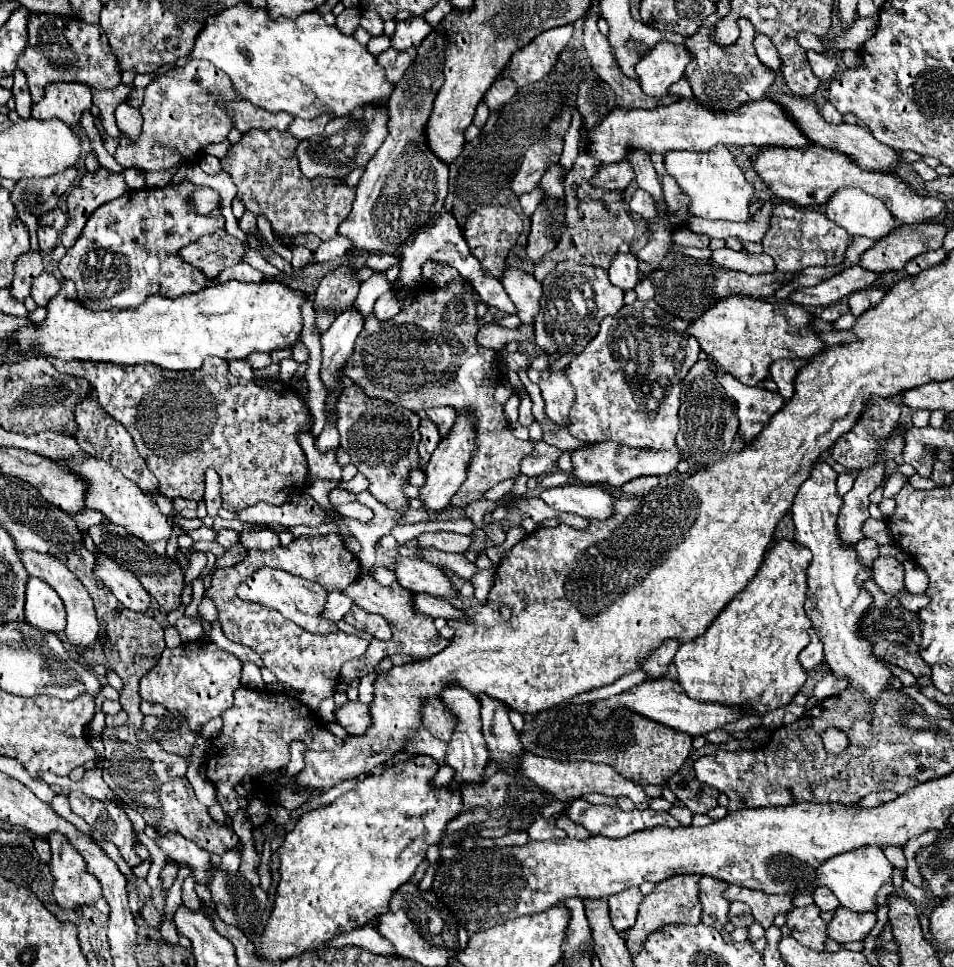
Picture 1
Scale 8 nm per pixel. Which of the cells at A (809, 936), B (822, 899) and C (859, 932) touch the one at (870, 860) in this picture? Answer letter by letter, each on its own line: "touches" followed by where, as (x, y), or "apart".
A: touches (803, 906)
B: touches (829, 891)
C: touches (856, 911)

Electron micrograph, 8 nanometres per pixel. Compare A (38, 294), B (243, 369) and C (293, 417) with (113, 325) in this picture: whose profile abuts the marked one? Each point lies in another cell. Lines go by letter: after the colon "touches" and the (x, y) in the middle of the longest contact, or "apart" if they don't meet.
A: touches (54, 295)
B: touches (237, 359)
C: touches (139, 363)

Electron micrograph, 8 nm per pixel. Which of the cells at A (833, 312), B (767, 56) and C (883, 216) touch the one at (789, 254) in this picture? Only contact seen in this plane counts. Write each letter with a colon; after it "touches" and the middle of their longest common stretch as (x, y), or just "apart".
A: apart
B: apart
C: touches (838, 225)

